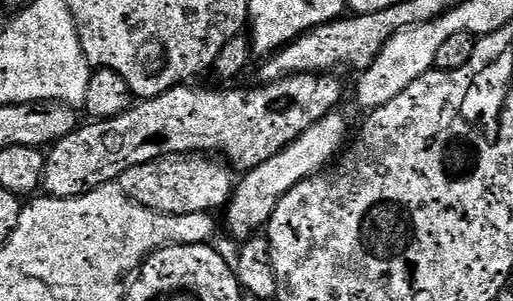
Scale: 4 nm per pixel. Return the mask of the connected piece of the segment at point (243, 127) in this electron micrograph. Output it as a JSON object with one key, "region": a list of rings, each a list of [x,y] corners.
{"region":[[[334,72],[293,74],[290,78],[259,85],[259,90],[230,90],[227,94],[217,94],[214,90],[197,90],[194,84],[173,86],[160,96],[131,105],[118,118],[87,121],[68,136],[53,143],[45,151],[46,163],[41,189],[51,198],[75,198],[101,186],[117,183],[118,177],[128,172],[128,168],[136,168],[158,158],[171,158],[174,154],[210,156],[213,155],[213,150],[223,154],[218,156],[225,159],[235,171],[255,170],[260,164],[272,160],[272,156],[276,156],[304,132],[308,132],[312,124],[335,111],[337,106],[334,105],[342,98],[342,82],[338,76]]]}

